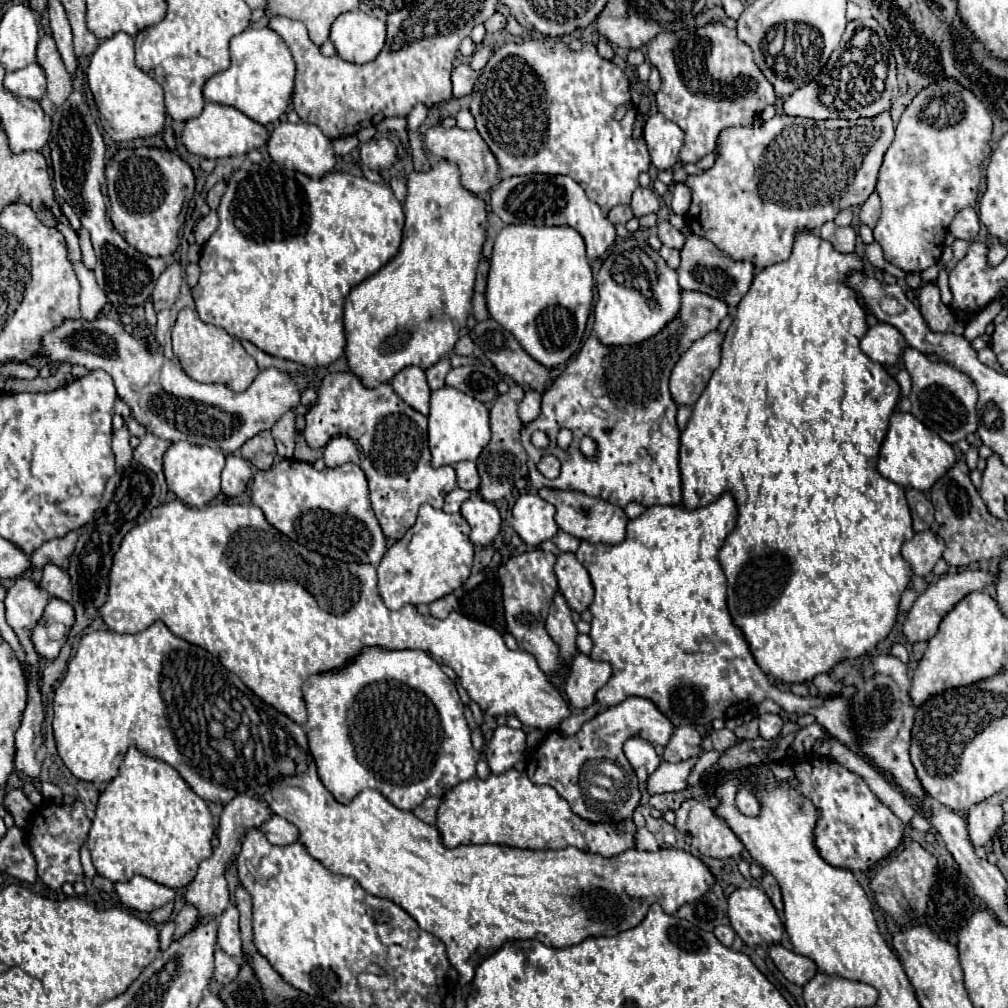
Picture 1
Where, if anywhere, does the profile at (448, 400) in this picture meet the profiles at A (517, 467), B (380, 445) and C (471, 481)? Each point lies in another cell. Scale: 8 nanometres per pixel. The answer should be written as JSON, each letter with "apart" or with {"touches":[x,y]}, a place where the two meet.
{"A":{"touches":[489,437]},"B":{"touches":[430,450]},"C":{"touches":[464,460]}}

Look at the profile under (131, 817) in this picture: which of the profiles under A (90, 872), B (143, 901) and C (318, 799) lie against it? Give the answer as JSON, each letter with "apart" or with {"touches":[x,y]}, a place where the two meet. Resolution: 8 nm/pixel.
{"A":{"touches":[91,858]},"B":{"touches":[148,879]},"C":{"touches":[162,761]}}

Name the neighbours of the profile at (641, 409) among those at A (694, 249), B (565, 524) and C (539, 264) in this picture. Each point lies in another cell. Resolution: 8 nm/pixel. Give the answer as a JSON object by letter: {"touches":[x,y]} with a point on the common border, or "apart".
{"A":{"touches":[711,296]},"B":{"touches":[584,493]},"C":{"touches":[574,356]}}

